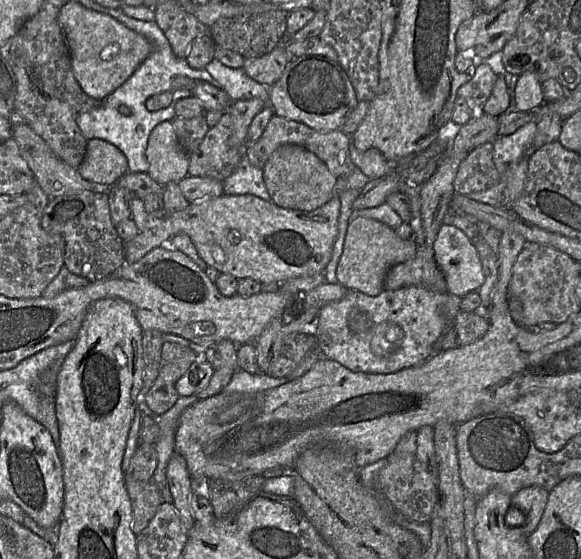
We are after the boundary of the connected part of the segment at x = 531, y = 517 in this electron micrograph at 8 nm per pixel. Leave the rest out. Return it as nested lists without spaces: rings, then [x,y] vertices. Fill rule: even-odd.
[[[540,486],[522,488],[512,496],[511,509],[519,509],[525,517],[522,526],[527,537],[538,527],[544,513],[549,492]]]

